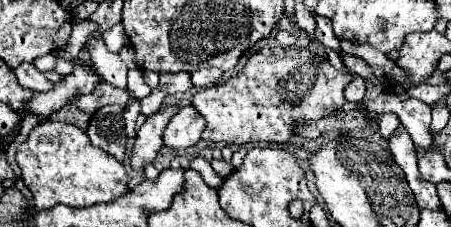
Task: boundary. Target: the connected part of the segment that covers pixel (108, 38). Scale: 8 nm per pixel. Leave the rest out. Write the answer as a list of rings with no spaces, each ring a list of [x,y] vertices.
[[[119,22],[109,32],[103,32],[103,40],[109,52],[119,52],[119,48],[127,44],[127,34],[123,34],[123,24]]]

